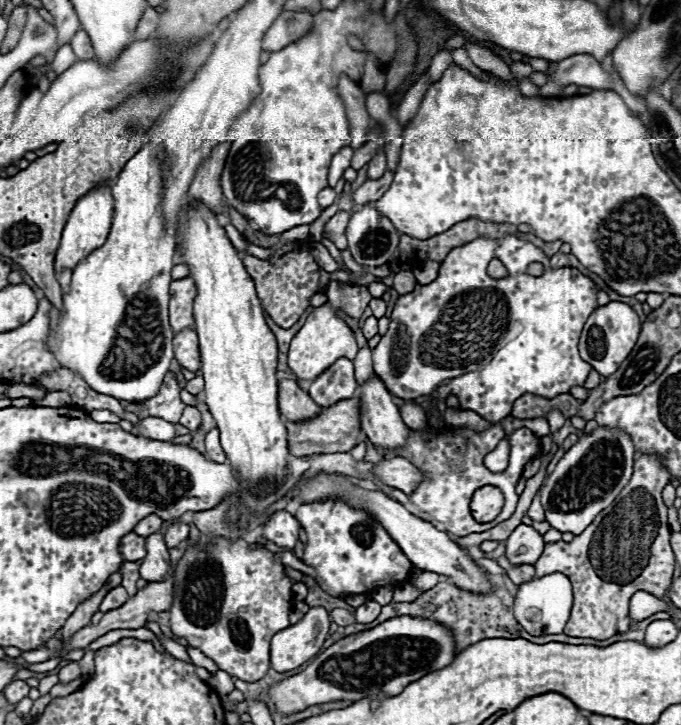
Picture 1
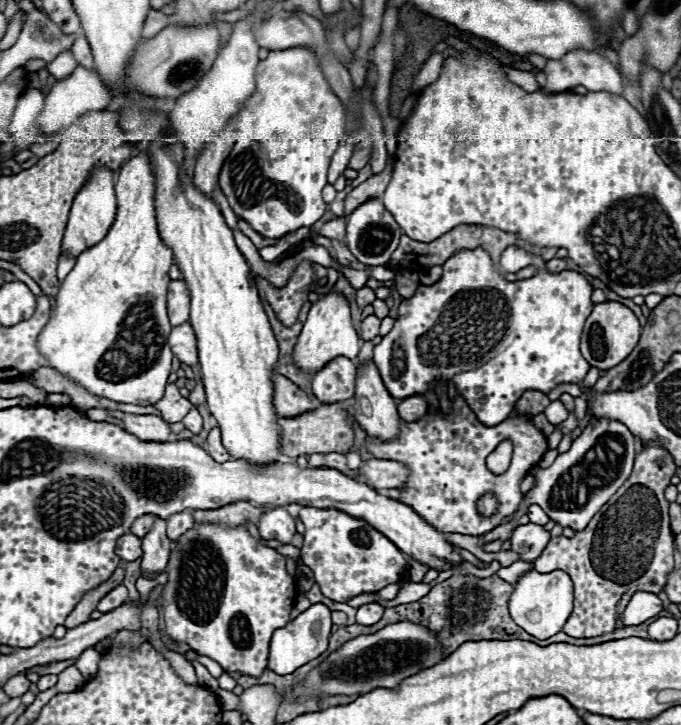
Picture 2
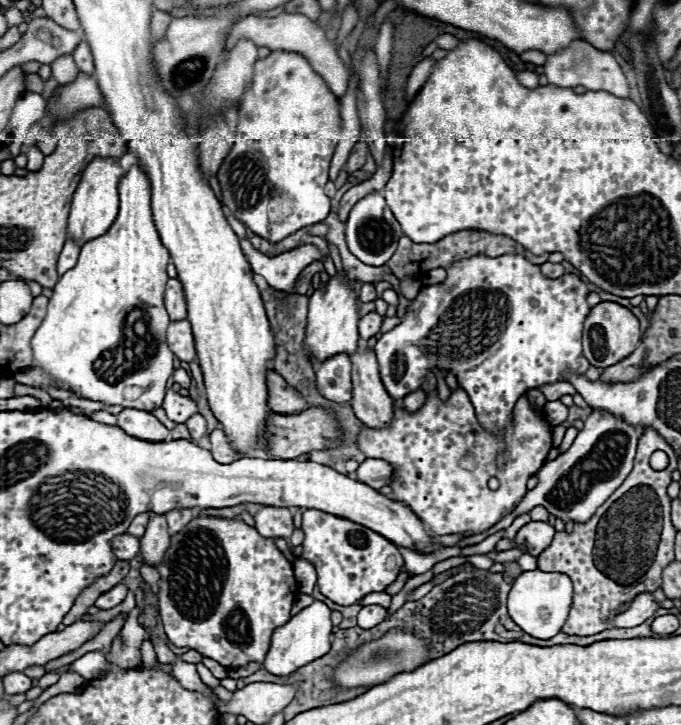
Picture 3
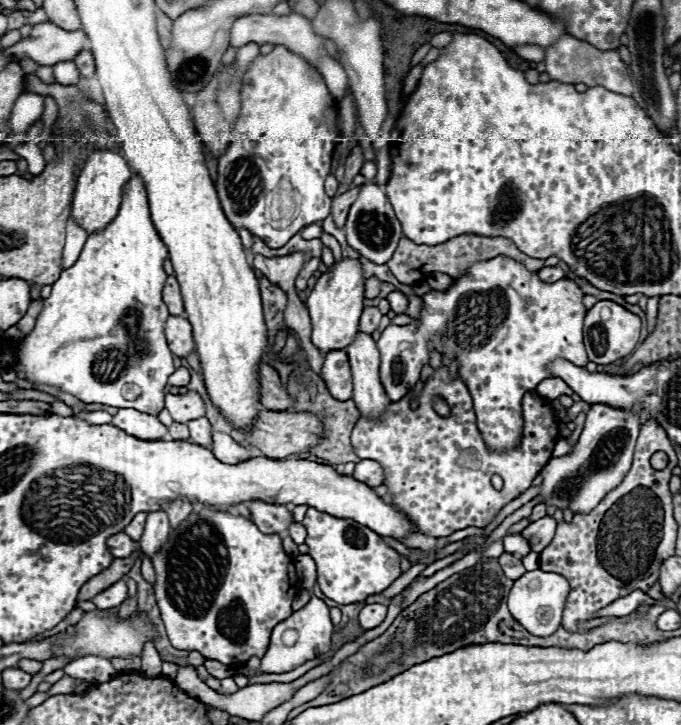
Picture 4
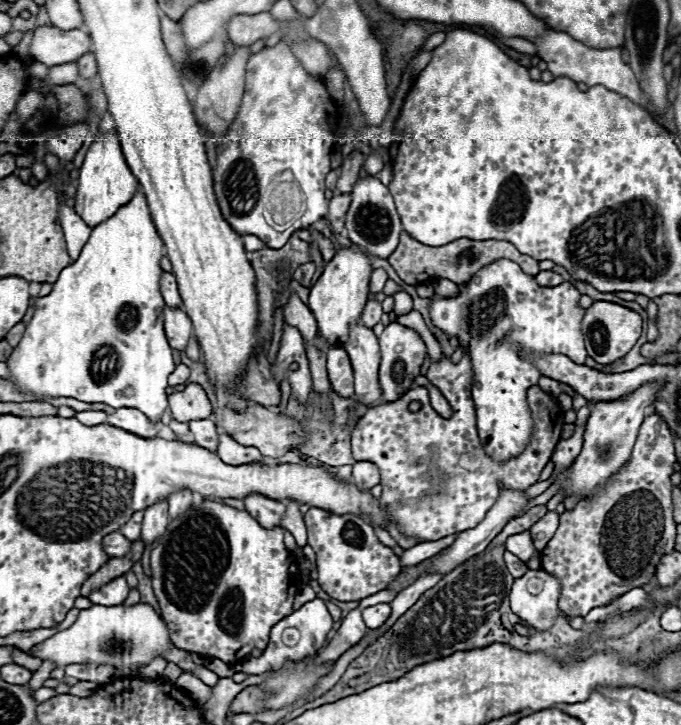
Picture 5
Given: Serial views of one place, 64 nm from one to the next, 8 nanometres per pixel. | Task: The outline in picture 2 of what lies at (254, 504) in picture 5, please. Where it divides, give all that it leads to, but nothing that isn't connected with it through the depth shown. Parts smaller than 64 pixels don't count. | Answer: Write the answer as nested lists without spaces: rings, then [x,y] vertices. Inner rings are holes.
[[[274,508],[260,516],[258,532],[264,540],[280,540],[290,544],[292,536],[296,534],[296,524],[286,508]]]

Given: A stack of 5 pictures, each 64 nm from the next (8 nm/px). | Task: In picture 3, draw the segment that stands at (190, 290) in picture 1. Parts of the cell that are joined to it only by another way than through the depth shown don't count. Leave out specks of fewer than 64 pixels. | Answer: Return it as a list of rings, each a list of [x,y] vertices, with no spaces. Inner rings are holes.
[[[170,278],[168,284],[166,284],[164,304],[168,308],[170,320],[182,320],[182,318],[186,318],[186,298],[184,298],[182,284],[176,278]]]

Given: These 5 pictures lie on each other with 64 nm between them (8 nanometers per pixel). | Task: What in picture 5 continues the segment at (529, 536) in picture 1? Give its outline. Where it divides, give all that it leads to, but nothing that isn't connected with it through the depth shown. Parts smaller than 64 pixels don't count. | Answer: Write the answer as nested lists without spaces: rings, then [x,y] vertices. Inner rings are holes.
[[[552,510],[552,512],[544,514],[544,516],[530,528],[532,538],[534,538],[534,546],[536,546],[538,550],[542,550],[542,548],[548,544],[548,540],[554,536],[558,524],[560,524],[560,514],[558,514],[556,510]]]

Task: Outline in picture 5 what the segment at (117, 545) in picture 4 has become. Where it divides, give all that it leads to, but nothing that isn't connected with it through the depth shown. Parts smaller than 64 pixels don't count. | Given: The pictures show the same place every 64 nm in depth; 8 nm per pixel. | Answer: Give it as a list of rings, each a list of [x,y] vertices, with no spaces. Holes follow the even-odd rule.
[[[110,532],[108,536],[104,536],[102,544],[108,556],[124,556],[130,548],[130,540],[126,540],[120,532]]]

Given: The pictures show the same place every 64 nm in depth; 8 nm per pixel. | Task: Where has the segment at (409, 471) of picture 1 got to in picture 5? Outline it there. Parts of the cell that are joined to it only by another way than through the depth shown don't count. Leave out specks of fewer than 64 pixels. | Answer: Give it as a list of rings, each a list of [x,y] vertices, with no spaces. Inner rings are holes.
[[[356,462],[352,466],[352,482],[360,490],[370,490],[372,486],[380,484],[380,474],[378,468],[372,462]]]

